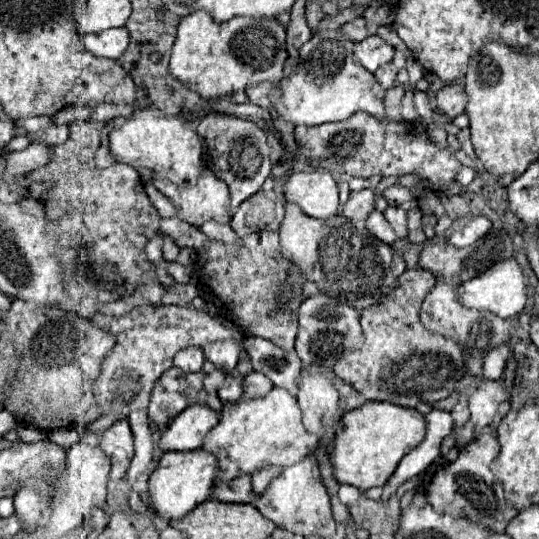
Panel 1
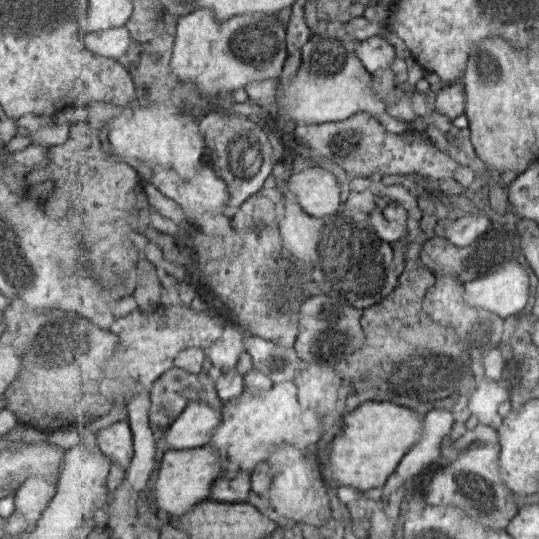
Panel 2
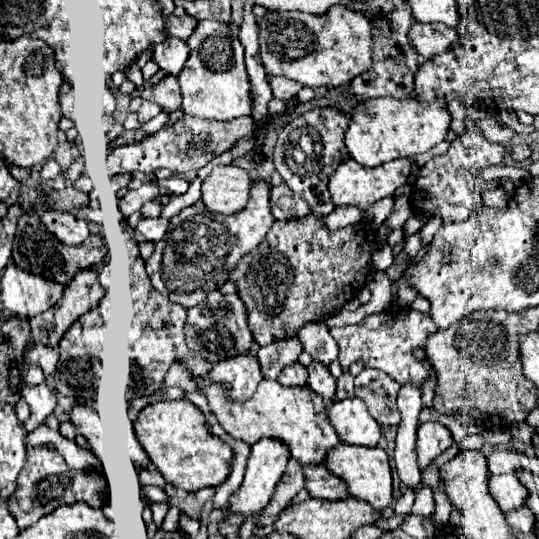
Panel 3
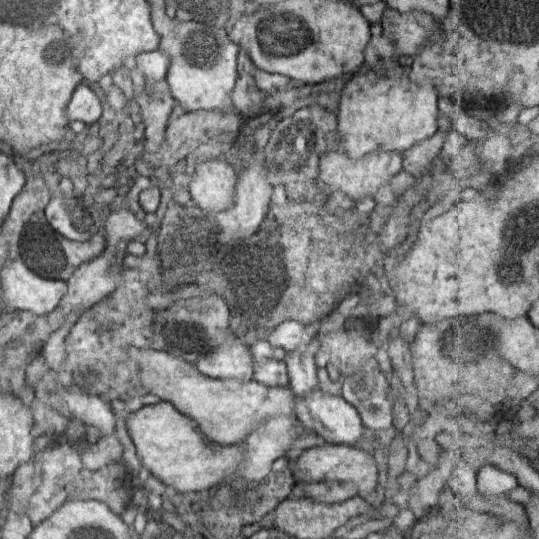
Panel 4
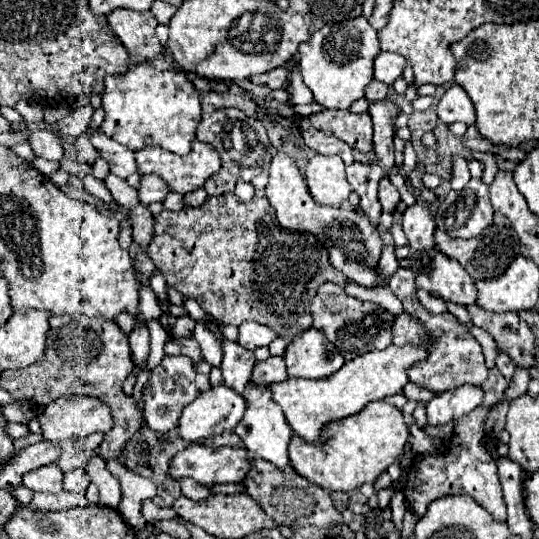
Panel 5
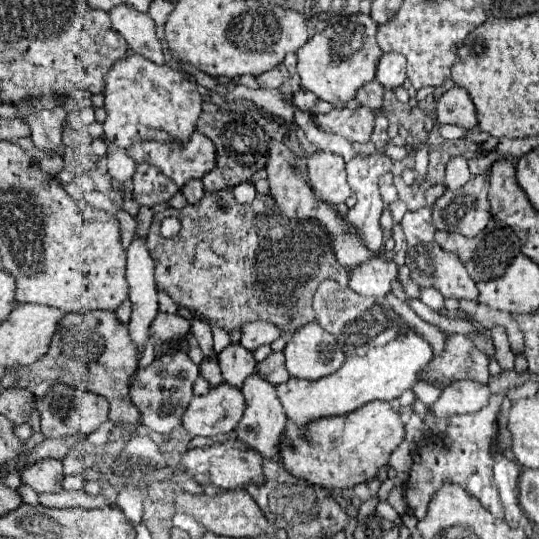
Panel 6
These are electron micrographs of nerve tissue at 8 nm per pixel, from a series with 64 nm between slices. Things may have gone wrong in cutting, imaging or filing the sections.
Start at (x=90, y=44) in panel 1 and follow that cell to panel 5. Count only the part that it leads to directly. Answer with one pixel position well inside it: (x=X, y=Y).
(x=137, y=30)

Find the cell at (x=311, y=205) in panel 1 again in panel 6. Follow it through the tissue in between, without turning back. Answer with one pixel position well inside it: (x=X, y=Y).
(x=327, y=171)

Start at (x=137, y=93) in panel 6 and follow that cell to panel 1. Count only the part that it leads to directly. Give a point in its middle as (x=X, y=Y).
(x=168, y=145)

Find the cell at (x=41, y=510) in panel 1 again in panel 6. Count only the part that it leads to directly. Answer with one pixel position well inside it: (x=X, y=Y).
(x=44, y=476)

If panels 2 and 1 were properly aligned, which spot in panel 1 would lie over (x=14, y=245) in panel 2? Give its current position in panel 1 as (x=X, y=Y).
(x=14, y=245)

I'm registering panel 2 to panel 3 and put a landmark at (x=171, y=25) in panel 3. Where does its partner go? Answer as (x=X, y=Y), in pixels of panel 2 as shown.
(x=378, y=26)

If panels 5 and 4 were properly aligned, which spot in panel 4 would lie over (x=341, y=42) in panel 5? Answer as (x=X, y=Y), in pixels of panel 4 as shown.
(x=197, y=42)

